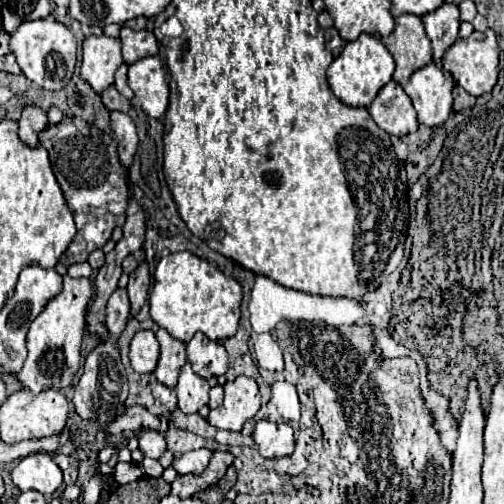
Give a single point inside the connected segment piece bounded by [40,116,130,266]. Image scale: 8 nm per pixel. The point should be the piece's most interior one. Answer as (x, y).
(85, 162)

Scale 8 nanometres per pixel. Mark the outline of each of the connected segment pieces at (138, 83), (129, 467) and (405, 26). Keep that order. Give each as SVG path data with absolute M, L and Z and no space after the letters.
M158 56L136 60L128 66L128 86L150 118L162 118L168 108L168 82Z
M118 462L118 464L114 466L112 476L114 476L114 480L116 480L118 484L128 484L128 482L134 482L134 480L142 478L142 476L144 476L144 470L142 470L140 464L134 464L134 462L130 462L130 464Z
M402 14L396 18L396 28L388 38L382 38L384 46L396 60L394 80L406 84L412 72L432 62L432 46L424 32L420 16Z

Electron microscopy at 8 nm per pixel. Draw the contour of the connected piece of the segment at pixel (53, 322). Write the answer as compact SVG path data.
M64 276L64 288L62 292L46 306L46 310L32 322L28 336L26 336L26 348L28 358L24 362L22 372L18 374L18 380L24 388L32 392L42 390L62 390L68 388L72 378L78 372L80 366L80 344L84 336L84 314L88 310L88 304L92 300L92 284L88 278L70 278Z

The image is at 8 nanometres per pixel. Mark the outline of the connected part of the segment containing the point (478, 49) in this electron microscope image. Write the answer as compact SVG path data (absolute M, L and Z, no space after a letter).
M488 28L486 32L472 32L464 40L456 40L454 46L444 54L444 70L452 74L458 86L462 86L472 96L482 96L484 92L492 92L496 80L498 80L498 42L496 34Z

